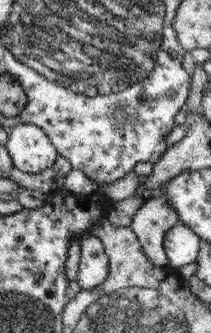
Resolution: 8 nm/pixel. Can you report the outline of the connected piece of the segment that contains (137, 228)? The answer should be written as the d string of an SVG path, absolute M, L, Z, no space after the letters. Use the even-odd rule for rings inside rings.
M160 194L147 196L137 208L129 227L150 265L160 268L169 265L163 241L167 230L176 222L174 208Z

